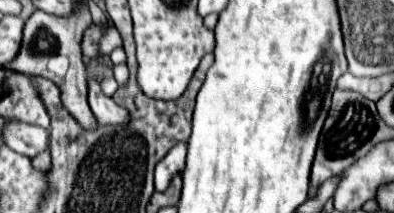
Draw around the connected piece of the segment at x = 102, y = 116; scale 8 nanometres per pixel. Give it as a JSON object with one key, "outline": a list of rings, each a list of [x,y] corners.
{"outline":[[[89,77],[89,107],[95,115],[95,119],[103,125],[117,125],[117,123],[125,123],[129,119],[129,115],[123,107],[119,107],[111,97],[103,95],[99,81],[95,77]]]}

